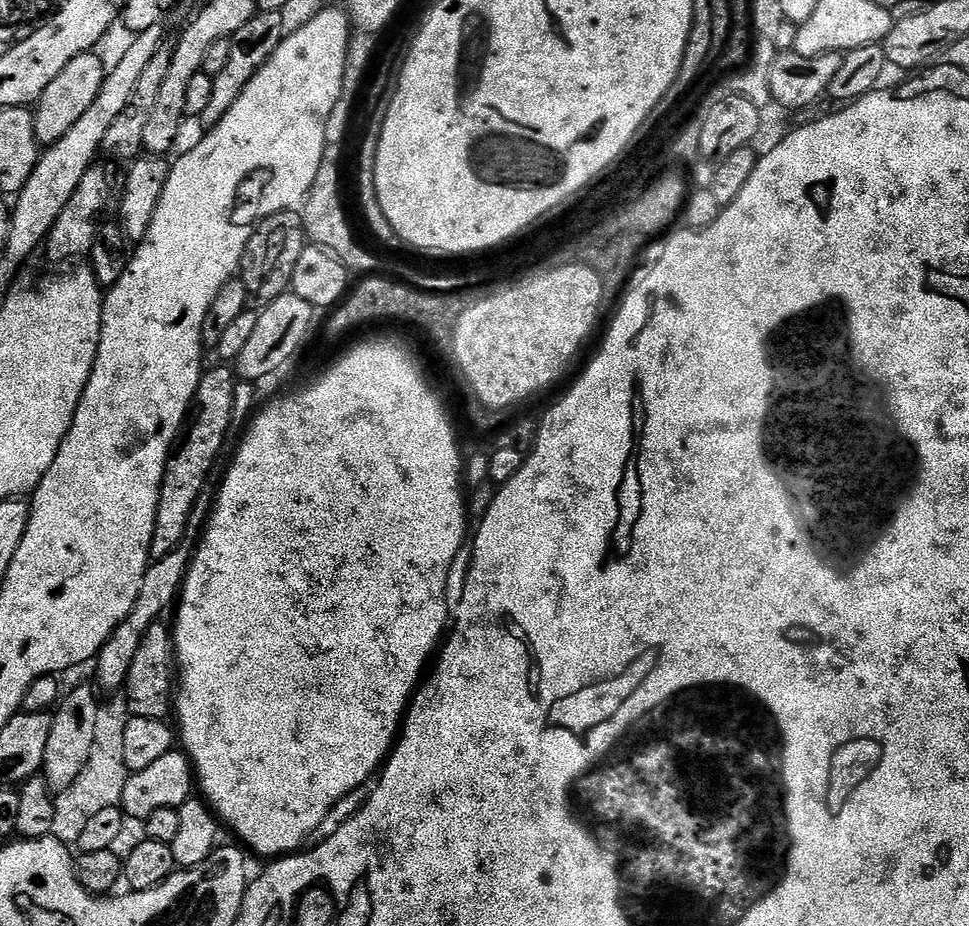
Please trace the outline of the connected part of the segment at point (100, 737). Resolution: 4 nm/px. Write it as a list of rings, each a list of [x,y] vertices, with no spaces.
[[[120,694],[113,695],[109,700],[112,701],[109,704],[101,703],[98,710],[93,750],[85,769],[69,789],[56,796],[52,835],[69,846],[79,841],[82,829],[86,827],[86,822],[90,822],[90,818],[94,818],[94,814],[117,807],[122,798],[122,790],[126,790],[130,773],[126,758],[122,756],[122,742],[125,740],[126,722],[130,715],[128,701]]]

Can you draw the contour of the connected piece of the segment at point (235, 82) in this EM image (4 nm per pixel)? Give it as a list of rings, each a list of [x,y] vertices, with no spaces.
[[[257,11],[256,16],[250,18],[250,22],[246,22],[246,26],[242,26],[242,30],[238,30],[232,35],[230,59],[226,62],[222,74],[212,77],[214,94],[210,98],[206,110],[202,110],[202,114],[198,117],[199,123],[204,123],[205,129],[218,126],[218,122],[222,122],[222,118],[226,118],[226,110],[230,110],[230,106],[234,106],[234,102],[238,102],[242,90],[246,90],[246,82],[250,82],[250,78],[254,78],[254,74],[258,74],[258,70],[262,70],[264,63],[272,57],[274,50],[278,50],[278,46],[286,35],[284,18],[286,18],[284,12]]]

